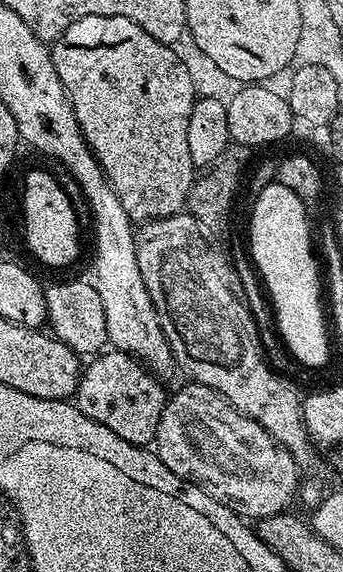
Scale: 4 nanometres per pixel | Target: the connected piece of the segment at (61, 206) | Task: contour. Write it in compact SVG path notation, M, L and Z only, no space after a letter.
M50 170L31 171L23 179L23 235L28 249L47 267L67 267L79 255L81 230L74 207Z

